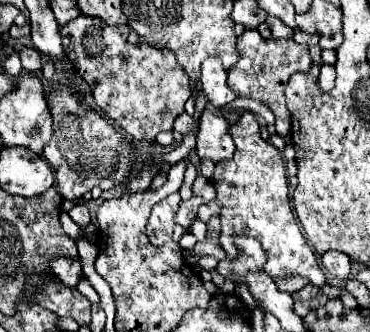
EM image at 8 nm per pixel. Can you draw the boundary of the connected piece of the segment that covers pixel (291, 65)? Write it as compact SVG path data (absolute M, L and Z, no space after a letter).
M256 29L244 31L242 37L238 37L238 49L240 49L240 61L234 65L234 69L228 71L228 85L238 97L256 99L270 107L270 111L280 119L290 119L290 113L286 109L286 97L284 89L288 85L288 79L294 73L310 73L312 59L306 45L298 45L296 41L288 39L264 39Z

